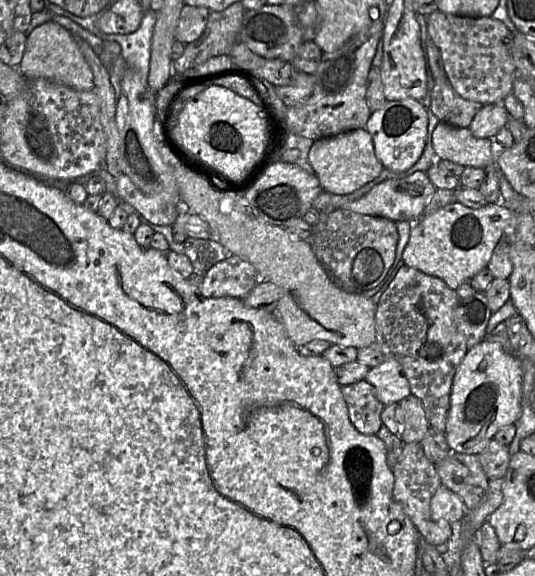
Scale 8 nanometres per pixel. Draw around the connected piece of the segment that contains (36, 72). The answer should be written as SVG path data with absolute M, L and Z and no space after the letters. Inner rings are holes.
M47 21L26 37L26 47L18 71L26 78L45 78L79 91L94 88L92 71L79 50L74 36L63 26Z

